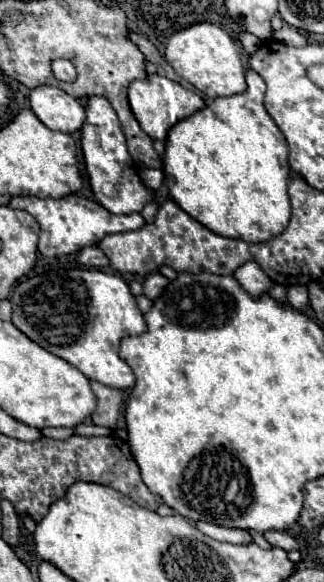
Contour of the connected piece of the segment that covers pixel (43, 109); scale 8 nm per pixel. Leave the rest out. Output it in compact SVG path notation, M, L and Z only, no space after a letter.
M35 87L29 101L33 113L53 131L73 133L85 123L83 105L57 87Z

